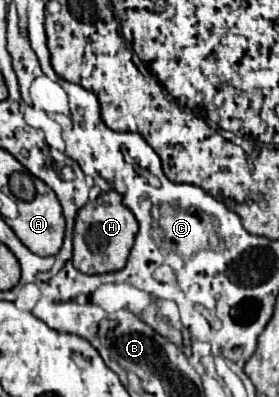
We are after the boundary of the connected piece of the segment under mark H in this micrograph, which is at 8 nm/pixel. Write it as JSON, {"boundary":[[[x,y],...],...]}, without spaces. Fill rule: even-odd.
{"boundary":[[[116,191],[100,195],[78,211],[74,227],[74,267],[86,275],[112,273],[126,267],[128,253],[134,245],[138,223],[134,215],[122,205],[122,197]]]}

